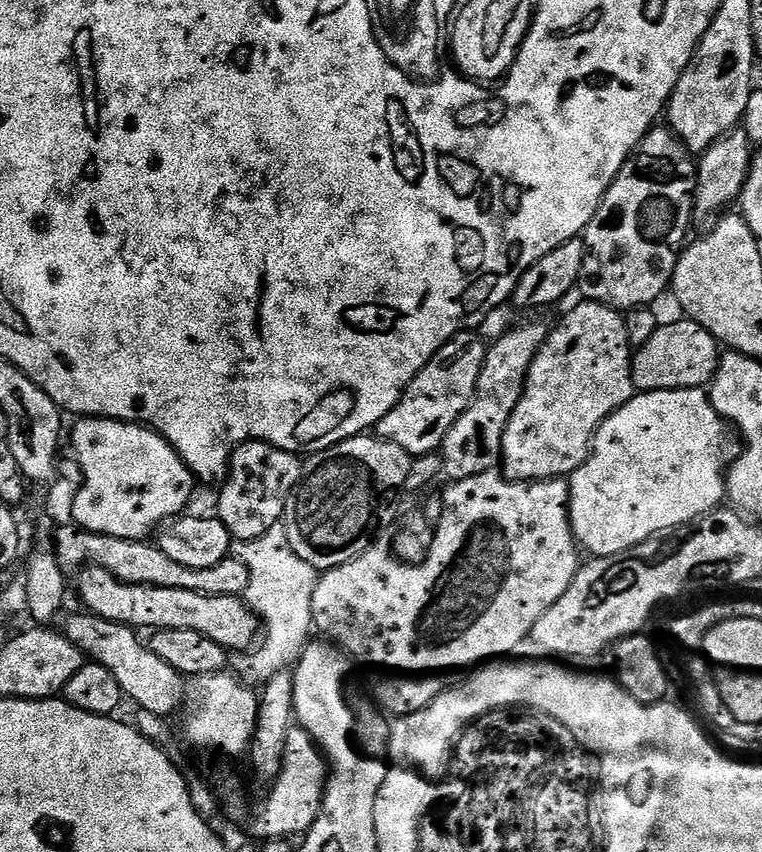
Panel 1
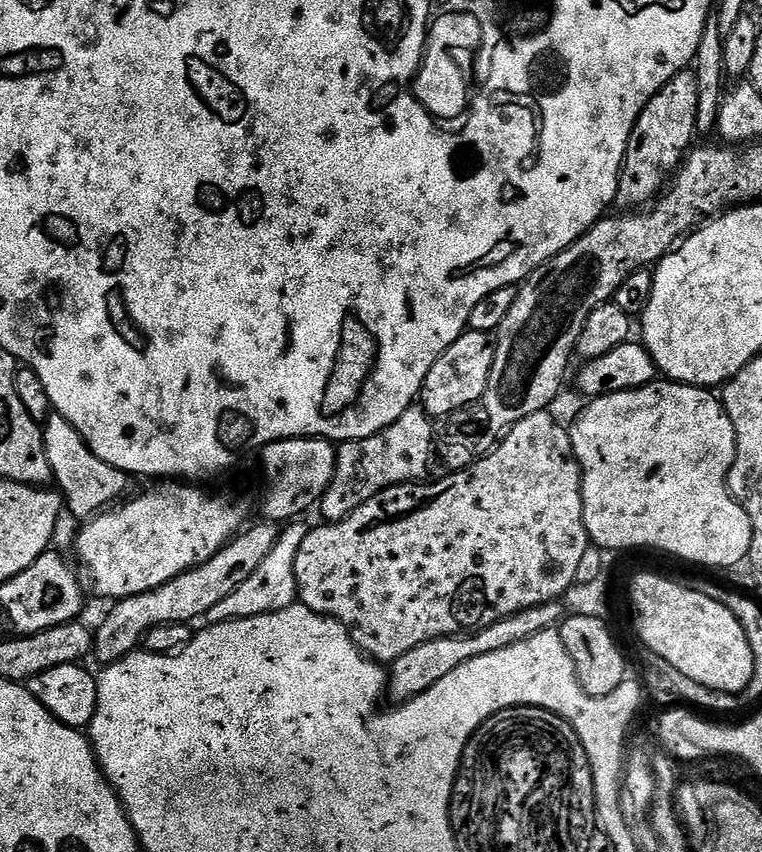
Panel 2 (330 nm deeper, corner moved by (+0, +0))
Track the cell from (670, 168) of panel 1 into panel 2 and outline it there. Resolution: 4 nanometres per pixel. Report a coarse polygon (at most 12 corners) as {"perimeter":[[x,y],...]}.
{"perimeter":[[697,73],[642,110],[616,204],[656,199],[698,136]]}

